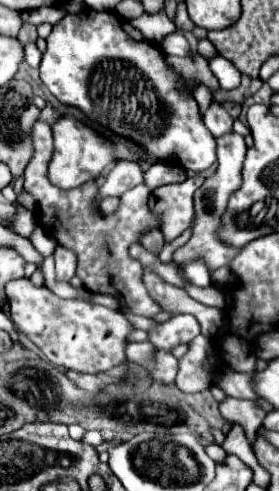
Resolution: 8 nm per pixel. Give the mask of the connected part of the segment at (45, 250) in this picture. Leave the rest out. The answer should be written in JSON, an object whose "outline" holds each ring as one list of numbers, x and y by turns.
{"outline":[[36,229,36,231,34,231,34,235,30,237,30,241,32,241,32,245,36,247,36,251,38,251,42,257,52,255,52,253,54,253,54,249,56,249,56,241,54,241,54,239,50,239,46,233,42,233,40,229]]}

